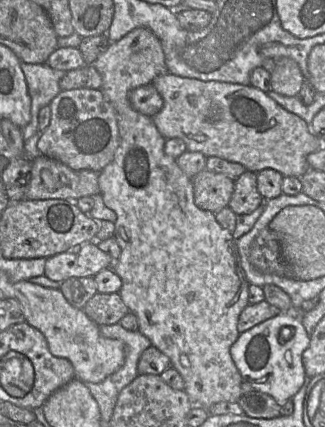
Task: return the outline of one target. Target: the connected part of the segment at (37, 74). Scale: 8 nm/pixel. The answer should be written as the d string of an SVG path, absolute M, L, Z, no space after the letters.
M21 62L21 68L31 99L30 121L21 129L23 139L28 139L37 132L40 109L48 106L61 92L59 82L67 71L53 69L46 62L36 64Z

